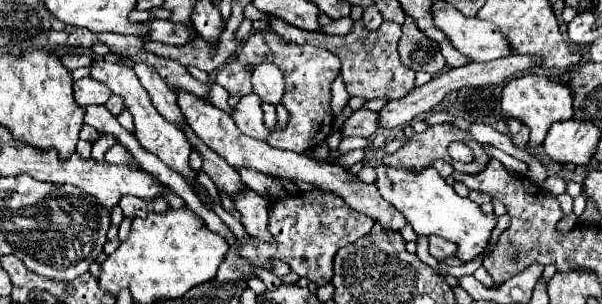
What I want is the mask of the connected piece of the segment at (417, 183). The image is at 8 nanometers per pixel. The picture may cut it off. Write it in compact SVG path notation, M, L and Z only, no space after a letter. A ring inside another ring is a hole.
M379 164L375 166L375 172L377 172L375 186L379 188L381 196L405 214L405 218L409 220L417 234L421 236L437 234L455 242L459 246L457 256L465 262L477 258L487 250L489 234L497 218L493 214L483 214L481 208L469 198L457 196L453 186L449 186L433 166L415 172L411 168L393 168Z

